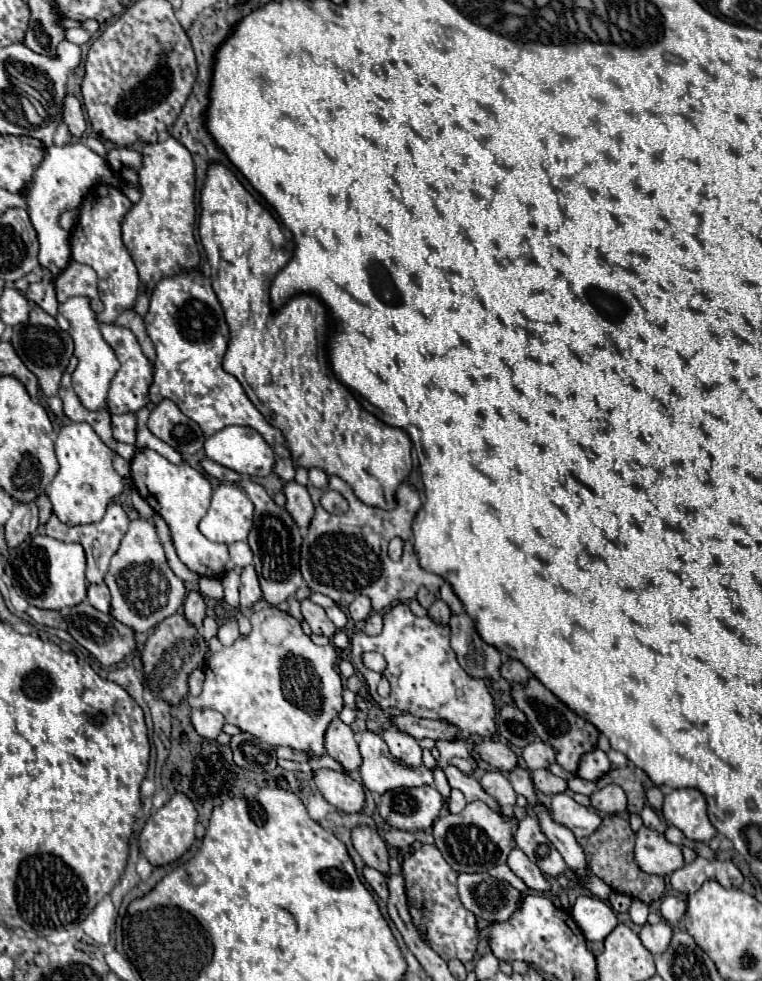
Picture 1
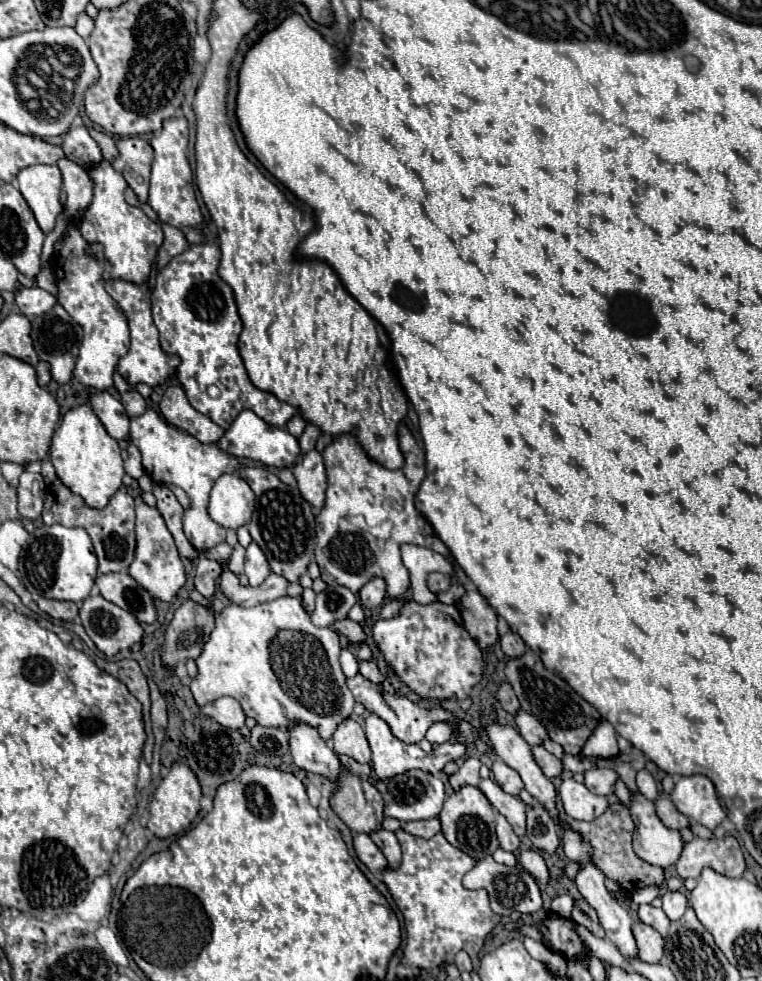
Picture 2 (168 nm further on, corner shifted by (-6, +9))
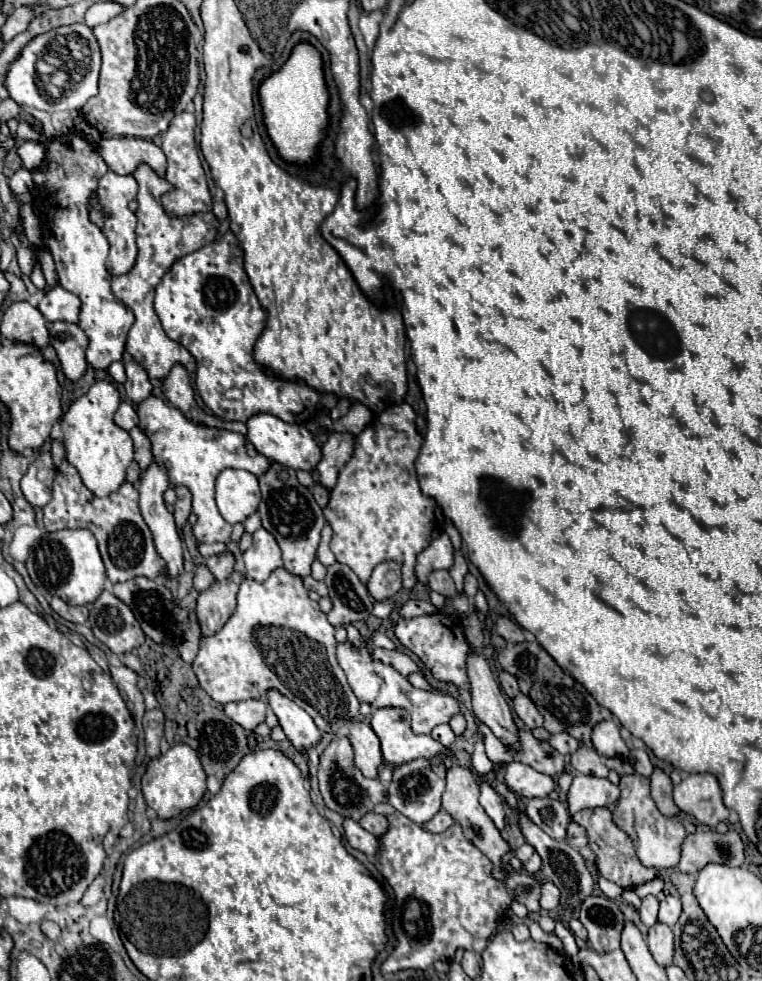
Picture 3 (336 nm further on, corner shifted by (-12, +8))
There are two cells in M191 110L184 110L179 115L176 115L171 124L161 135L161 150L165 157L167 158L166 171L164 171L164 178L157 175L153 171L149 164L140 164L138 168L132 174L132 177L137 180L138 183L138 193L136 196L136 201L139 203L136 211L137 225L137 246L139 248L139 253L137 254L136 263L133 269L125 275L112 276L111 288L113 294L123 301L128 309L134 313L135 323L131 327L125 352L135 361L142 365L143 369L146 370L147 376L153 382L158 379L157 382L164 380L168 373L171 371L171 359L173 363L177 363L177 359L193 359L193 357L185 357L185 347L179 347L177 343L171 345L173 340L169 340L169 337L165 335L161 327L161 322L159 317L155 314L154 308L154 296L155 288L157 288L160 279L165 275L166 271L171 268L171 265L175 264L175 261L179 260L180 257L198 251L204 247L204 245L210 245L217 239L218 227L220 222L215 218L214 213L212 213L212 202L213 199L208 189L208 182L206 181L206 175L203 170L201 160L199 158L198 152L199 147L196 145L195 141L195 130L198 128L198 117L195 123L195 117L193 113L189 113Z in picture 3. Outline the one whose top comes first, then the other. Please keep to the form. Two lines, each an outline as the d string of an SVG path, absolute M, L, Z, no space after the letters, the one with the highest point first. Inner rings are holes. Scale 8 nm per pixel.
M184 110L176 115L171 124L161 135L161 150L167 158L166 171L164 171L164 181L172 185L171 190L163 192L161 202L163 210L169 217L186 217L196 215L196 213L211 212L213 199L208 189L208 182L203 170L198 152L199 147L195 141L195 130L198 128L198 117L195 123L191 110Z
M149 164L138 165L132 177L138 183L136 201L139 206L136 211L136 234L139 253L136 263L129 273L112 276L111 288L113 294L123 301L128 309L131 309L135 317L135 323L127 337L125 352L135 362L142 365L151 381L156 382L155 379L158 379L157 382L161 382L171 371L171 359L173 359L173 363L177 363L177 359L193 359L193 357L185 357L183 355L185 347L179 347L177 343L171 345L173 340L169 340L169 337L163 332L159 317L155 314L155 288L166 271L180 257L198 251L204 245L210 245L217 239L220 222L212 212L196 213L196 215L186 217L169 217L163 210L161 196L163 196L163 192L171 190L172 185L157 175Z

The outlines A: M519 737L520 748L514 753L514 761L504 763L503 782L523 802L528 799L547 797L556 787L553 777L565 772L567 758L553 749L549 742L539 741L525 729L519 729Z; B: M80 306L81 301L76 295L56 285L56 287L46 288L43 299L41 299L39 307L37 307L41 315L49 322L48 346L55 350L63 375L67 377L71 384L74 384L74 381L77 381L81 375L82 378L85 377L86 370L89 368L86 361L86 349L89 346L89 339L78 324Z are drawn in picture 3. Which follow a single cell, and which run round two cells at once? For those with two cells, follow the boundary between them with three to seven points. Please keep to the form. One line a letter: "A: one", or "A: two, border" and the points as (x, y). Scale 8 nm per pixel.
A: two, border (515, 757), (544, 774), (548, 774), (552, 778)
B: two, border (49, 323), (54, 320), (67, 320), (77, 324)

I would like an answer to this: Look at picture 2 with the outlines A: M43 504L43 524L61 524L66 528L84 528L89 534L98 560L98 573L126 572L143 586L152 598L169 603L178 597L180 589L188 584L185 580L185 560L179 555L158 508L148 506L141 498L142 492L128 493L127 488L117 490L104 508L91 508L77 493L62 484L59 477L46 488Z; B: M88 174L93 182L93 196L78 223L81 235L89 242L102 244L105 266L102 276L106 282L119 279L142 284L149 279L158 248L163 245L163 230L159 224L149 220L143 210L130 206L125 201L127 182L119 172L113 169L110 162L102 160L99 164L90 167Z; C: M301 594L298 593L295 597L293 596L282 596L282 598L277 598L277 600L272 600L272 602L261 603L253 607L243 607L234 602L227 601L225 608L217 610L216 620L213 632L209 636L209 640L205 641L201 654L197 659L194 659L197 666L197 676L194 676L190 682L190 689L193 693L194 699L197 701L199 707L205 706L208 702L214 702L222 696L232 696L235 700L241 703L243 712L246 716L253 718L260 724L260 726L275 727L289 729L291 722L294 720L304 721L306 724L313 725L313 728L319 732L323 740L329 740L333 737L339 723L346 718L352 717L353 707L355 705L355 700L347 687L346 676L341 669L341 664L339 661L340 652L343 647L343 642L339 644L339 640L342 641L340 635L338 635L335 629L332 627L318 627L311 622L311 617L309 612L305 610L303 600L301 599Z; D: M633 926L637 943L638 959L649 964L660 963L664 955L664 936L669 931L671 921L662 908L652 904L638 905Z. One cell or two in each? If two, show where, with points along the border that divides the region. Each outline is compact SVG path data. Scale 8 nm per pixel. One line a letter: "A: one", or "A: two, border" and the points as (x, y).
A: two, border (134, 495), (135, 554), (128, 565), (128, 570)
B: one
C: one
D: two, border (636, 920), (651, 925), (663, 937)

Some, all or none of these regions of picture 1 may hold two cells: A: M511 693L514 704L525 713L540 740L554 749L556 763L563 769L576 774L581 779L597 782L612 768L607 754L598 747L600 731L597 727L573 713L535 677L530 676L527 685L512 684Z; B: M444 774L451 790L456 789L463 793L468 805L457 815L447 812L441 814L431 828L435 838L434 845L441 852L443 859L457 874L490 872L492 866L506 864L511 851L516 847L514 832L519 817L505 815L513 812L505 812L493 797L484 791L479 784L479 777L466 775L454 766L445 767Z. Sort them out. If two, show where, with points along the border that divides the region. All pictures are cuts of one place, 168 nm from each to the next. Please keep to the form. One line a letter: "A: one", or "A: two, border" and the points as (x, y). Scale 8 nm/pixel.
A: two, border (597, 747), (592, 748), (579, 761), (576, 774)
B: two, border (468, 803), (472, 800), (482, 800), (492, 808), (503, 811)

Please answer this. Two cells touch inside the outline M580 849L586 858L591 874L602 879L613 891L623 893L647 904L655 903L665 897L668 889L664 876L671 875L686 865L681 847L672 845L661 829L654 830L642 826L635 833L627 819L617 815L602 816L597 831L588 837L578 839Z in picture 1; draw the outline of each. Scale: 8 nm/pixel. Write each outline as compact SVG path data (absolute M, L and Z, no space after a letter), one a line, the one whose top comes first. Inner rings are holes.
M619 814L602 816L601 825L595 833L578 839L591 874L602 879L617 893L623 893L647 904L655 903L665 897L666 892L663 893L663 889L667 890L668 887L664 883L664 877L645 873L637 865L634 857L635 842L636 833L631 829L629 821Z
M642 826L636 833L635 862L645 873L664 877L686 865L681 847L672 845L661 829Z

